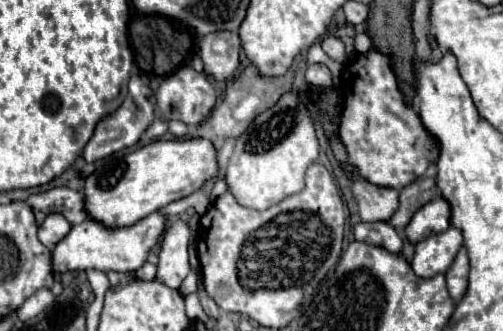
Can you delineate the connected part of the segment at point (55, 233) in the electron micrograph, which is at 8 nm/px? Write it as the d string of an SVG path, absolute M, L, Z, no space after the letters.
M57 213L47 215L47 219L39 227L39 241L45 247L53 249L69 233L69 229L71 229L71 225L69 225L69 221L63 215L57 215Z

